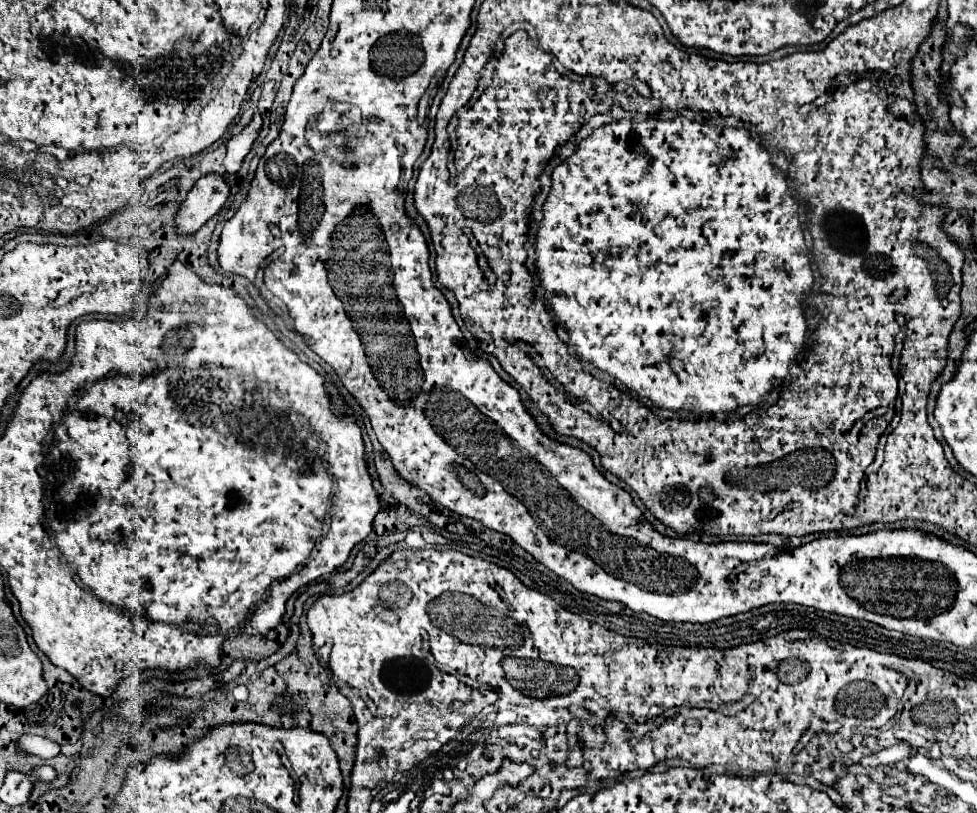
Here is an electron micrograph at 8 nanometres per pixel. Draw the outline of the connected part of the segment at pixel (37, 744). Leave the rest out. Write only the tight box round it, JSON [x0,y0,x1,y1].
[19,735,59,757]

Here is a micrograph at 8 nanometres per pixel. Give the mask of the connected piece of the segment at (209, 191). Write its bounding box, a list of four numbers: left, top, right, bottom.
[175,175,229,235]

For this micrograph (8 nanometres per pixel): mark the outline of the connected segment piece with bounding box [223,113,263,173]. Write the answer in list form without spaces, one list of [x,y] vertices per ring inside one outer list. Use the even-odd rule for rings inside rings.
[[[255,113],[253,121],[239,133],[239,135],[233,135],[229,141],[227,141],[227,151],[225,151],[225,159],[223,159],[223,167],[225,167],[225,173],[237,173],[245,155],[249,153],[259,129],[261,129],[261,115]]]

